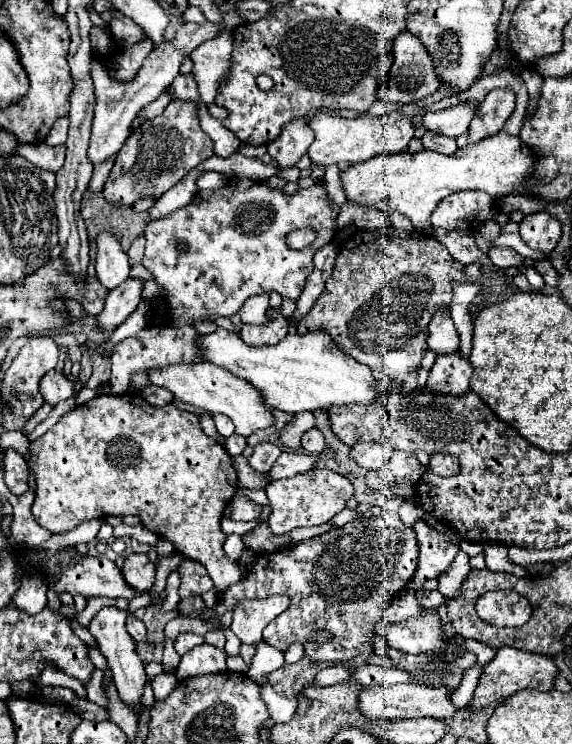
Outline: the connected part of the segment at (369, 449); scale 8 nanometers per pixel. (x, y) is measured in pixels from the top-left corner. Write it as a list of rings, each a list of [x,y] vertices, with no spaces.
[[[358,442],[352,446],[350,456],[366,470],[378,470],[392,458],[392,448],[378,442]]]

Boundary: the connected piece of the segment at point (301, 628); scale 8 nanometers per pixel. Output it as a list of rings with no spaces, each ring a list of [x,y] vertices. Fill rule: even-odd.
[[[382,512],[380,516],[356,518],[342,528],[302,540],[272,554],[258,554],[250,574],[238,584],[230,586],[214,610],[218,616],[222,616],[224,612],[232,610],[232,604],[236,604],[240,598],[268,598],[274,594],[286,594],[290,598],[290,606],[264,628],[264,640],[282,652],[286,652],[290,644],[300,642],[312,662],[348,662],[374,652],[372,626],[382,620],[392,596],[410,582],[416,568],[418,540],[414,538],[414,528],[406,526],[398,514]],[[312,632],[328,632],[330,638],[326,642],[312,642]]]

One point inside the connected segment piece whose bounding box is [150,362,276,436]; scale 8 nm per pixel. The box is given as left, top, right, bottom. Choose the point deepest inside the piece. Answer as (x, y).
(209, 387)

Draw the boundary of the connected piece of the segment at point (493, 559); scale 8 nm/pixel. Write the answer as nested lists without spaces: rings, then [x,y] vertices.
[[[492,542],[484,546],[484,556],[486,556],[486,568],[494,570],[494,572],[510,572],[514,576],[526,576],[526,568],[524,566],[514,566],[510,562],[506,562],[506,550],[508,546],[500,544],[500,542]]]

